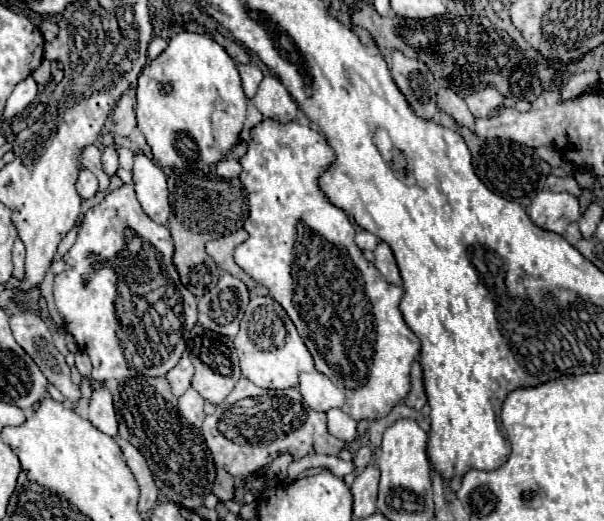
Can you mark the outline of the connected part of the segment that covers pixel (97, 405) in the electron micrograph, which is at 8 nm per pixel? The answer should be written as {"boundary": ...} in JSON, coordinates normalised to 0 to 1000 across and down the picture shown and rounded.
{"boundary":[[[167,739],[154,747],[154,758],[147,766],[147,789],[144,789],[147,808],[164,820],[171,831],[194,839],[194,800],[187,785],[187,766],[180,743]]]}

